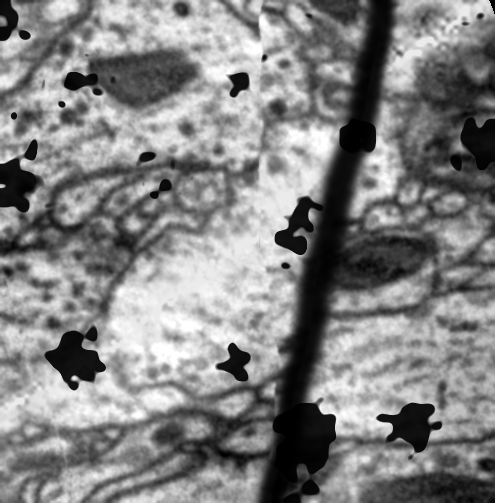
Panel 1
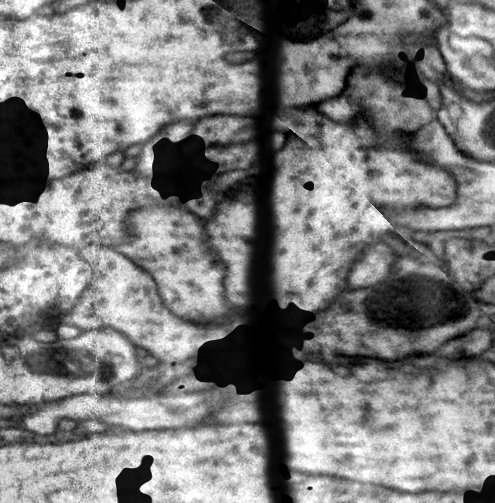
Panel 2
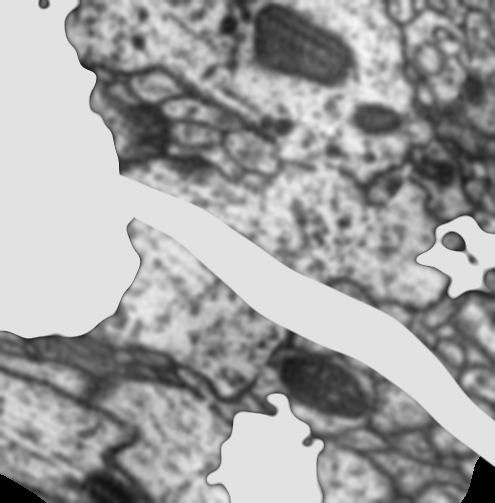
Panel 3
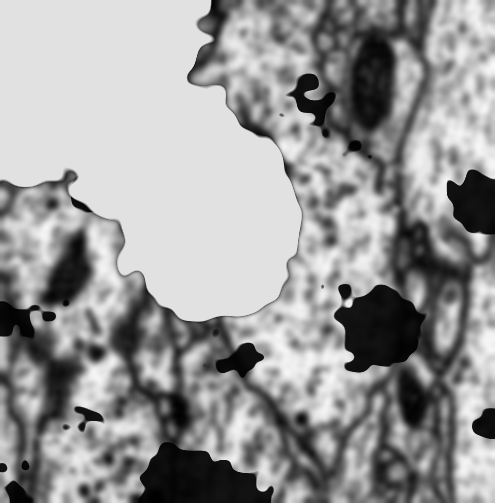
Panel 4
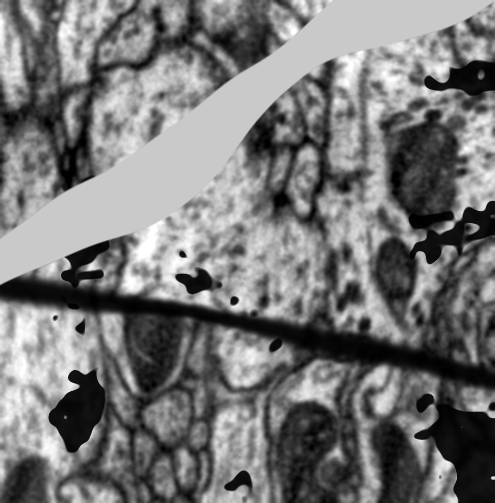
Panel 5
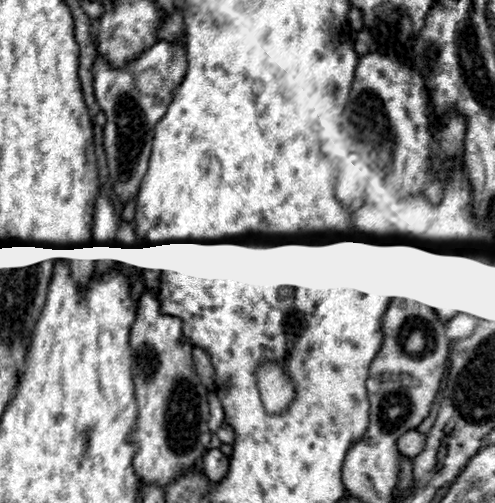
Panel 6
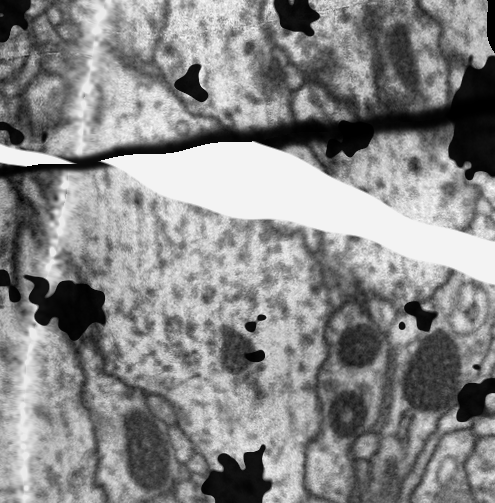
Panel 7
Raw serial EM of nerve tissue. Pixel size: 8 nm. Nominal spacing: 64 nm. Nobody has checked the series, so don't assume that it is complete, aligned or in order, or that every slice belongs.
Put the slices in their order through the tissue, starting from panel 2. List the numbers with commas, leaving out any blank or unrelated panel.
2, 5, 3, 1, 4, 7, 6

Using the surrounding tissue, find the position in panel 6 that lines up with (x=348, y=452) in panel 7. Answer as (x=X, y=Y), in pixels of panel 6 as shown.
(x=387, y=445)

